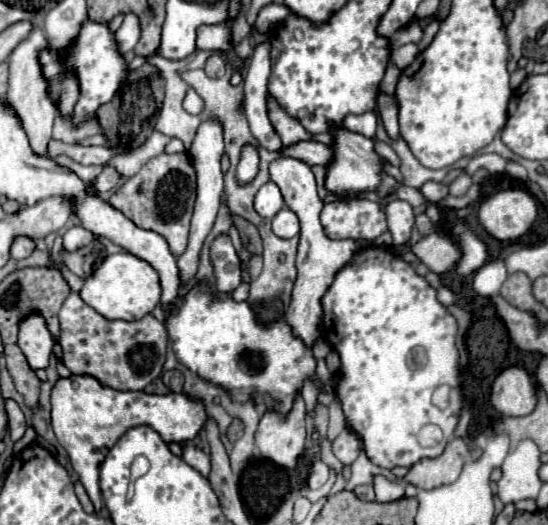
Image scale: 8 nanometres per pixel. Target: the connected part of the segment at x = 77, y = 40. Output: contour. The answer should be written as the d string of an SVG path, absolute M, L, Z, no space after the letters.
M90 19L82 23L78 37L74 37L74 41L64 51L56 51L48 45L46 49L42 49L42 53L38 53L38 61L42 61L42 77L46 77L46 83L50 85L50 89L46 89L46 93L50 93L56 107L58 107L58 97L60 97L58 85L60 85L64 73L76 75L78 87L80 87L80 97L74 105L74 113L70 115L72 127L80 127L80 125L88 123L92 117L96 117L98 109L114 99L114 93L118 93L118 89L122 87L122 81L126 81L126 77L130 73L128 63L116 43L116 37L110 31L110 25L90 21Z

